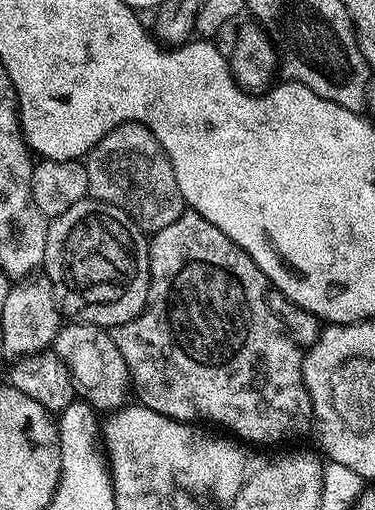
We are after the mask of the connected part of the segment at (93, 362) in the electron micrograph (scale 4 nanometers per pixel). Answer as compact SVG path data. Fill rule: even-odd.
M75 320L63 324L54 337L52 352L66 364L74 376L75 386L79 390L86 389L85 400L95 410L112 411L127 400L126 388L129 390L132 385L130 373L126 370L113 336L103 326Z

